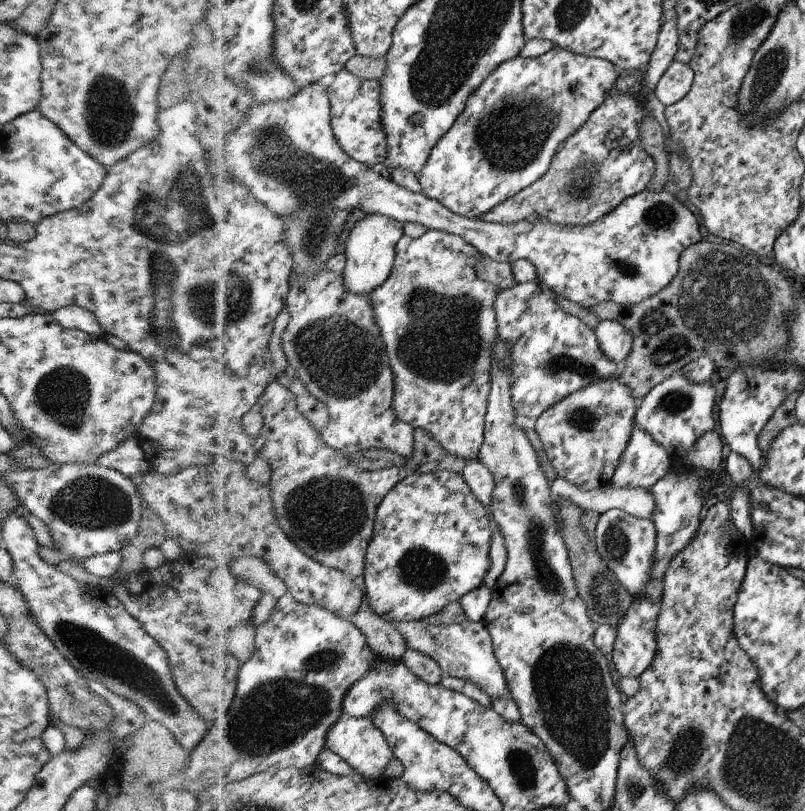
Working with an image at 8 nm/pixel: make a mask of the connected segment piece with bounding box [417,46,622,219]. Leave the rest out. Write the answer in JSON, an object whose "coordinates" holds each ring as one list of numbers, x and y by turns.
{"coordinates":[[556,46,536,58,521,57,518,55,516,58,508,60,507,63,500,64,484,80,484,84,480,84,480,92,476,92,476,96,472,96,472,104,468,104,468,112,464,112,460,116,455,126,452,127,452,130,436,146,431,159,426,164,426,168,420,174,417,174,421,182,422,192,426,193,430,198,440,200,444,206,447,206,452,212,456,212,456,214,474,219,486,215,492,208,496,208,505,200,511,199,512,196,523,191,524,188,528,188,528,186,534,184,548,172,552,158,559,151,563,142,566,142,572,134,578,132,578,129,582,128,584,123,594,114,596,108,600,107,604,103,604,100,607,100,608,94,614,91,614,86,616,86,621,73,615,64,612,64,612,61,574,54,568,49]]}

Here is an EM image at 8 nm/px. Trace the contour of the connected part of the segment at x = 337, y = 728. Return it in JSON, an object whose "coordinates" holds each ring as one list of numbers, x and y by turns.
{"coordinates":[[344,713,338,724,334,724,334,728,330,730,326,748,346,758,354,768,360,770,362,776,371,778,385,776,392,760,396,758,394,749,388,742,388,737,373,719,356,718,348,713]]}

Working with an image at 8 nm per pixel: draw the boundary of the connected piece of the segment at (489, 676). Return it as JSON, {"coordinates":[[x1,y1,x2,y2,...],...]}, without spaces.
{"coordinates":[[422,621,397,622,400,632,407,638,409,648,430,654,442,666,444,676,453,676,477,684,491,700,513,700,508,692,504,668,496,660,490,630,484,623,426,624]]}

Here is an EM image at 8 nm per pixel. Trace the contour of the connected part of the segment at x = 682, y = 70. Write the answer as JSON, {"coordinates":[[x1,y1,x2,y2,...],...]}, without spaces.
{"coordinates":[[683,61,673,62,654,90,657,106,665,108,682,100,691,91,694,78,695,71,691,65,684,64]]}

